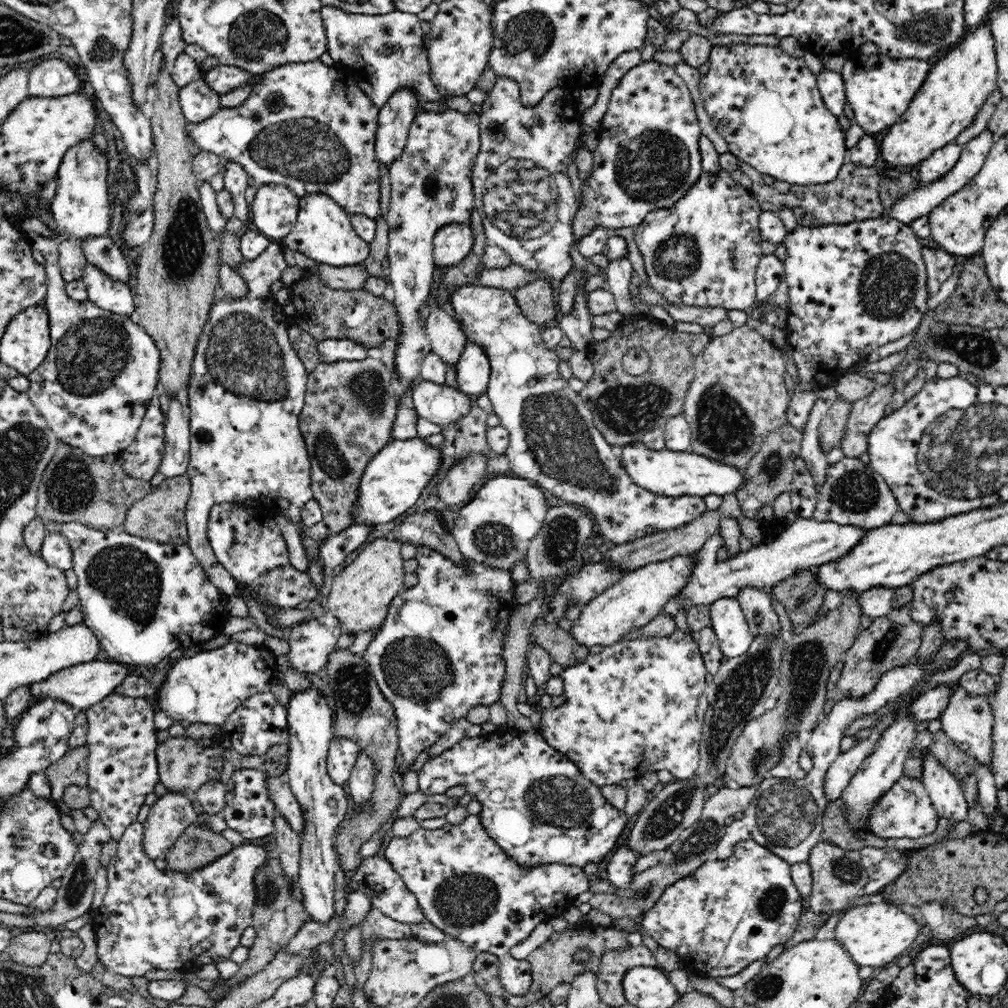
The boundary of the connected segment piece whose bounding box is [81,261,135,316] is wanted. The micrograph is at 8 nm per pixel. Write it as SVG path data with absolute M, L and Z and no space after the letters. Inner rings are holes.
M86 261L81 279L87 290L87 301L116 314L130 316L135 309L135 299L124 281L118 281Z

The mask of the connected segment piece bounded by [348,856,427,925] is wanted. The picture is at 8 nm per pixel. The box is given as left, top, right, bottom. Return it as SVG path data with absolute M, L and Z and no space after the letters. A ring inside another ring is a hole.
M372 856L363 860L352 877L348 890L360 889L368 895L371 904L380 909L388 918L402 924L422 924L426 922L426 915L422 913L418 897L408 890L403 878L392 868L388 860Z

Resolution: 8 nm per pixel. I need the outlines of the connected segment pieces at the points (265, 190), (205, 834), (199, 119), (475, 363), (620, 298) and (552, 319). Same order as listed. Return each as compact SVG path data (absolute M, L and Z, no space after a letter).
M270 183L256 186L256 192L252 203L249 204L250 220L260 231L260 234L269 240L283 240L290 235L297 219L299 209L299 197L283 184Z
M193 823L178 836L176 842L165 853L167 868L180 872L192 872L197 868L212 864L233 850L222 833Z
M200 78L179 88L179 104L188 124L201 124L220 111L220 95Z
M467 344L455 364L456 387L468 396L479 396L486 392L490 365L486 353L478 346Z
M626 255L615 258L608 265L606 287L615 298L617 311L627 317L639 315L639 310L636 303L632 301L629 290L633 270L632 262Z
M549 278L530 282L522 288L516 288L512 293L522 312L541 328L558 323L560 313L556 310Z

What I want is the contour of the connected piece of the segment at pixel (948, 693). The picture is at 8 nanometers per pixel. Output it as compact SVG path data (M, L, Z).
M940 683L926 692L918 695L912 701L911 714L917 723L921 721L932 721L945 712L950 698L954 692L952 683Z

